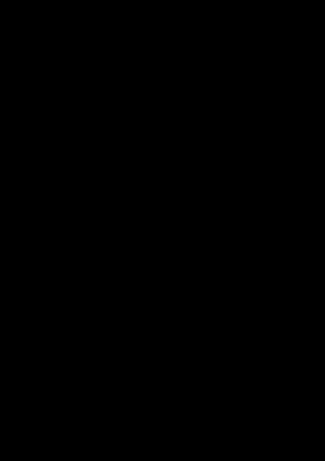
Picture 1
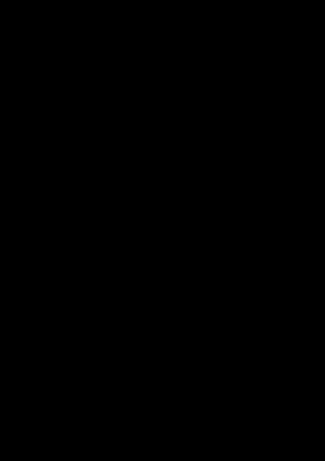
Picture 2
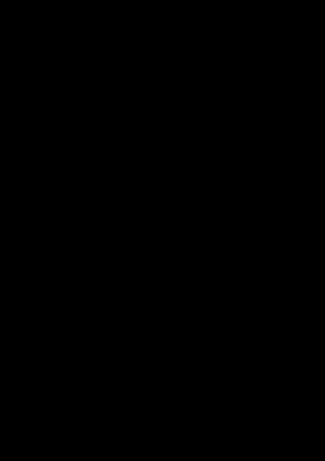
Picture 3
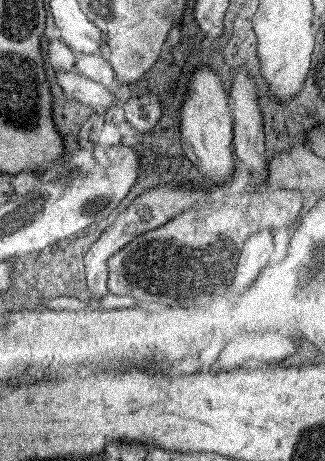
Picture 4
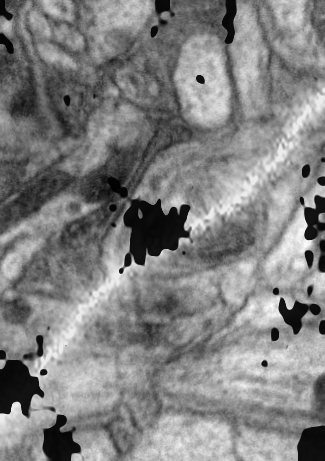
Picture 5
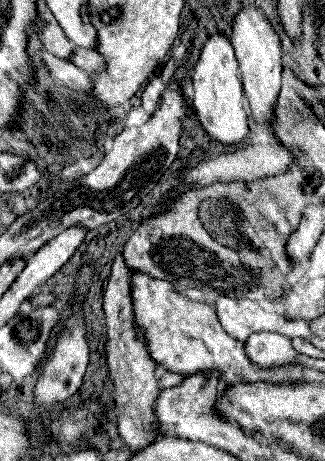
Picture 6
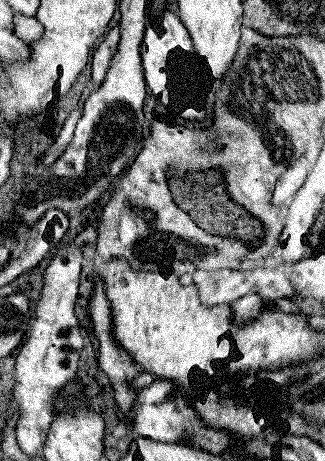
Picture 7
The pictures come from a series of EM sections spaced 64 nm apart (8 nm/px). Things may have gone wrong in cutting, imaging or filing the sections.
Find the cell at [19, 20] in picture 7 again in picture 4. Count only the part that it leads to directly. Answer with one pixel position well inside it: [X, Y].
[96, 67]

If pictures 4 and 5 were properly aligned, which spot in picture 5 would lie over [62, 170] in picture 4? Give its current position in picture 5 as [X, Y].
[66, 153]

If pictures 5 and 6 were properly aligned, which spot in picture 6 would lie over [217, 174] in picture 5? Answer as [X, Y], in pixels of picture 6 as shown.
[240, 200]

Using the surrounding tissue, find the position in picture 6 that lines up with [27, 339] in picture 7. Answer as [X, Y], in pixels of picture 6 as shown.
[41, 358]

